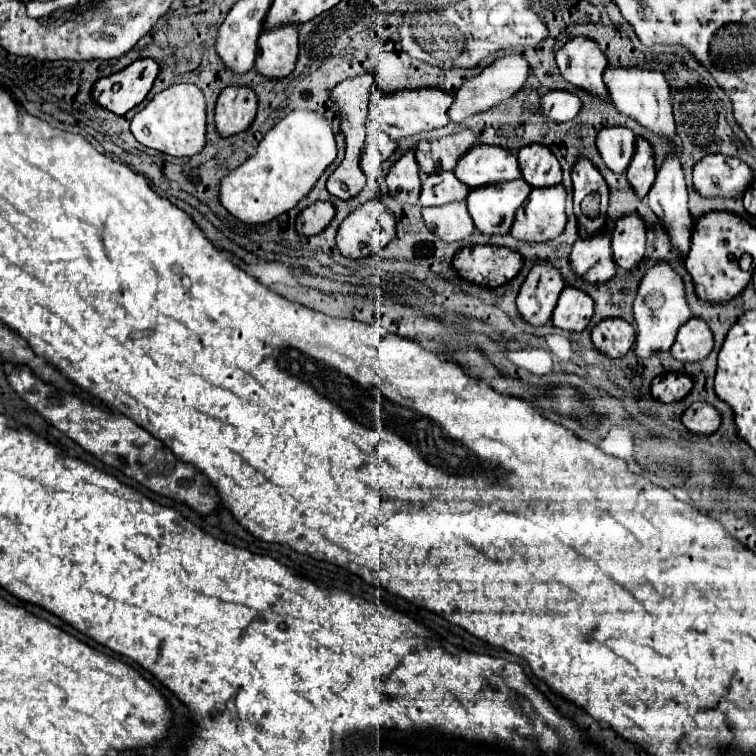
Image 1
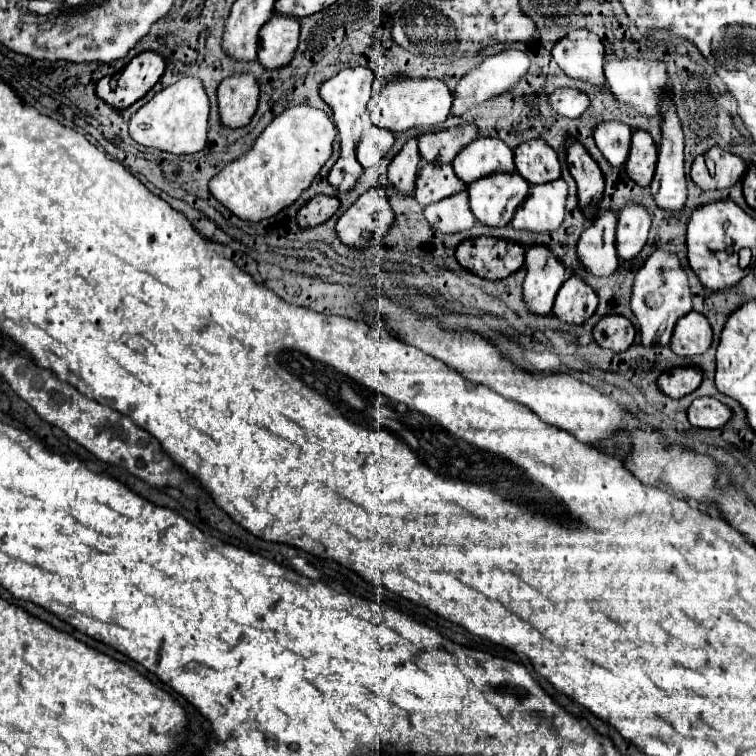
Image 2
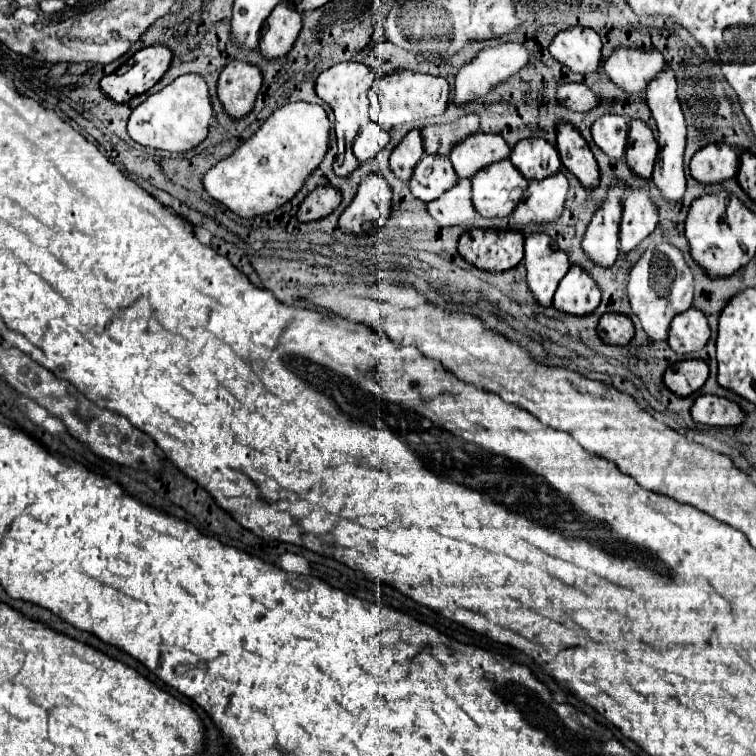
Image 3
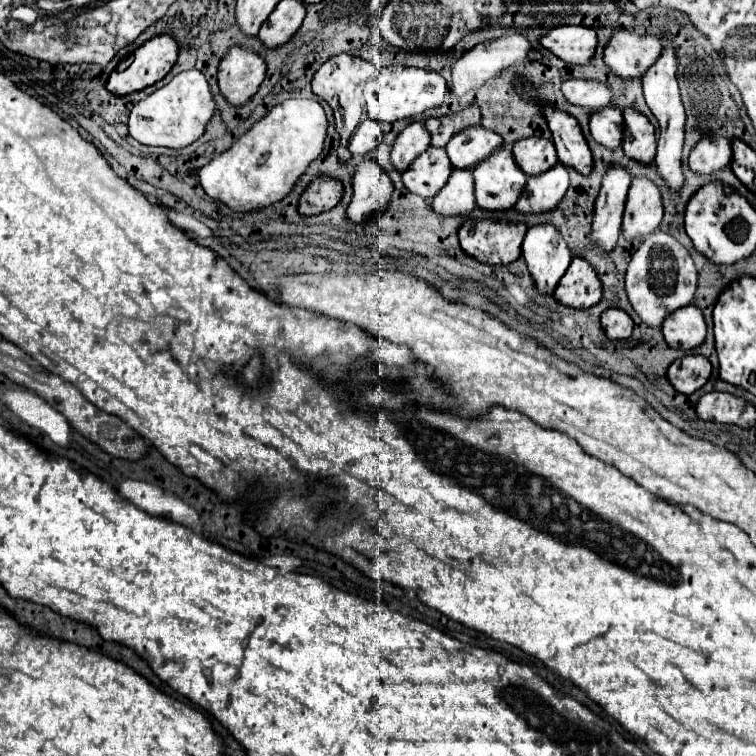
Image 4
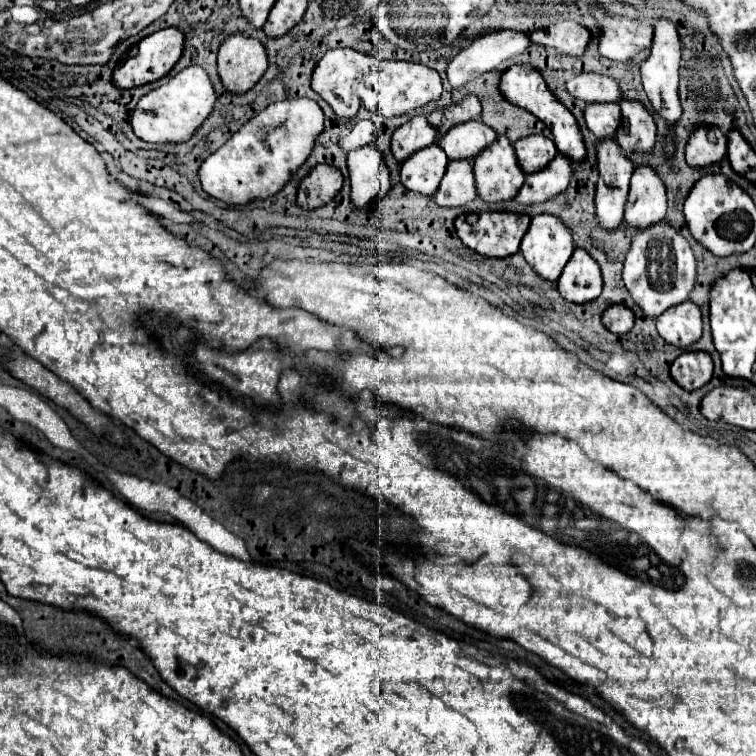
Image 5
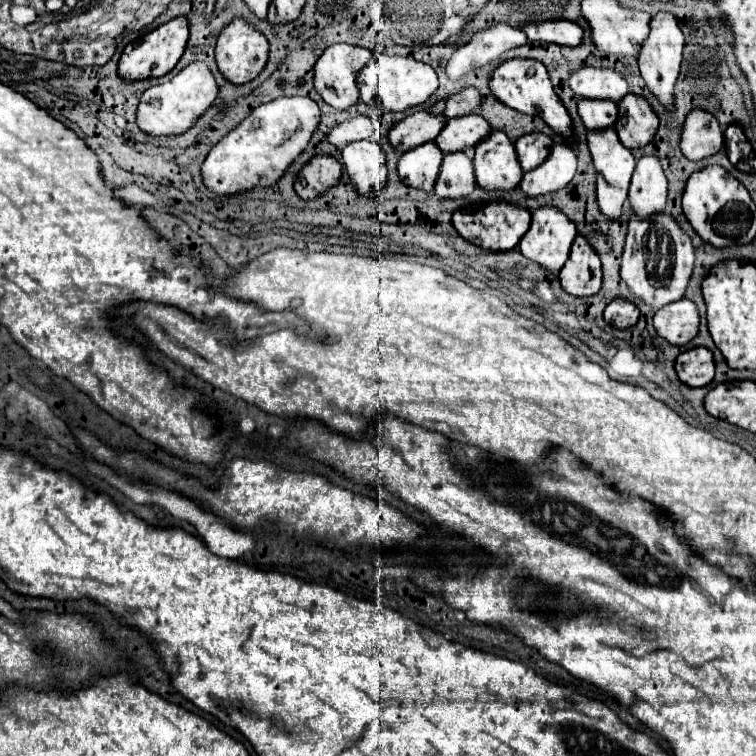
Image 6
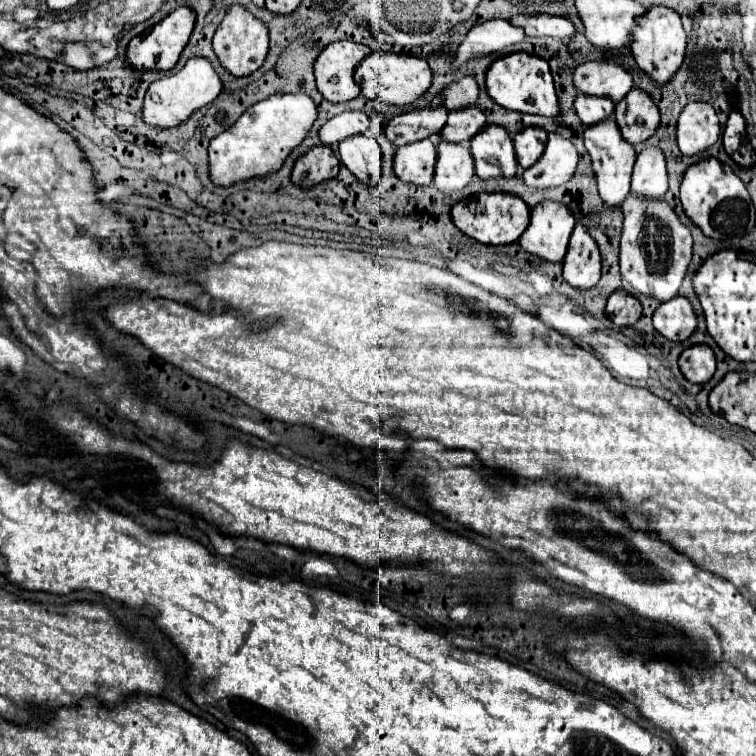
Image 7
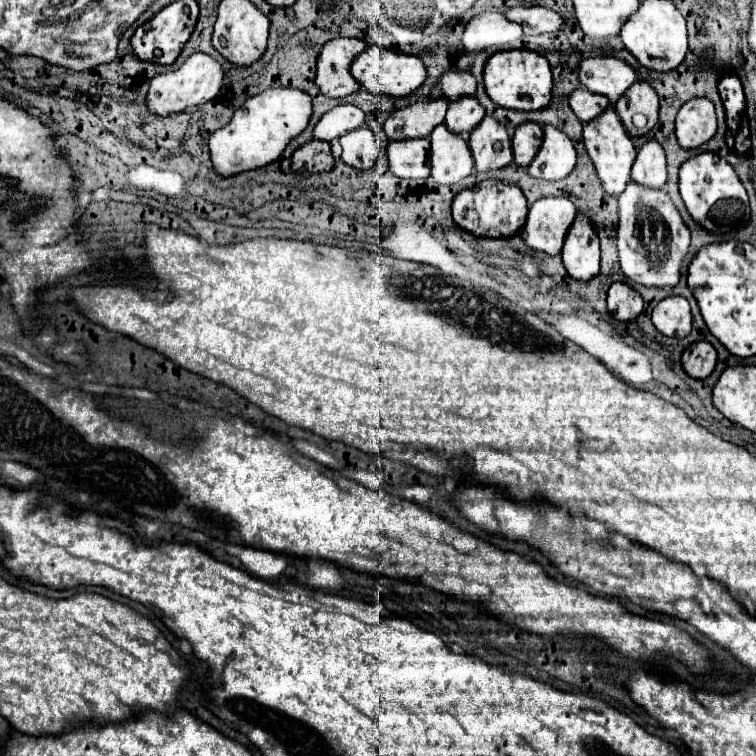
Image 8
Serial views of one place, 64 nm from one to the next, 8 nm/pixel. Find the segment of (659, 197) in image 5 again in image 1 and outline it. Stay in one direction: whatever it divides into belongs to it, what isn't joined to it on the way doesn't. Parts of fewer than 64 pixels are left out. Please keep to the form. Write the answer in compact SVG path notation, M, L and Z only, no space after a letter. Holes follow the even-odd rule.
M624 214L612 228L612 252L622 270L632 270L644 256L646 222L640 214Z

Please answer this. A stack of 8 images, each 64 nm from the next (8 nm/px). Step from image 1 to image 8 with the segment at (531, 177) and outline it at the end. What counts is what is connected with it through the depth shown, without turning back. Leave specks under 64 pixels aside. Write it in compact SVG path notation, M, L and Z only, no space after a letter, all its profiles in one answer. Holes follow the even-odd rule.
M522 122L516 126L514 136L512 136L512 152L514 160L520 166L528 166L532 158L536 156L536 150L542 144L542 128L536 122Z

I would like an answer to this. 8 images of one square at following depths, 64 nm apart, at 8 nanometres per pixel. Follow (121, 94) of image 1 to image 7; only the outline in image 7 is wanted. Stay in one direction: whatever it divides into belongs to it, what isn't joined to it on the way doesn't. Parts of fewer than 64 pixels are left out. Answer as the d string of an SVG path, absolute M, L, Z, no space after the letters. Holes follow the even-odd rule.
M178 6L168 16L164 16L158 24L154 24L148 34L138 34L128 44L128 62L130 66L136 66L138 70L158 68L158 70L170 70L176 66L180 52L184 50L196 22L196 12L190 6Z

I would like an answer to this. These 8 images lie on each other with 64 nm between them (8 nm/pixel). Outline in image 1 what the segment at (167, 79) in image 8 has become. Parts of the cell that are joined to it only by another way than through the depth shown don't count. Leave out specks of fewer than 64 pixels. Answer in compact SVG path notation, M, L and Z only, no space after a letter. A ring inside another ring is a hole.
M182 82L158 92L134 118L130 124L134 138L154 150L170 156L194 156L206 144L206 98L202 90L194 84Z

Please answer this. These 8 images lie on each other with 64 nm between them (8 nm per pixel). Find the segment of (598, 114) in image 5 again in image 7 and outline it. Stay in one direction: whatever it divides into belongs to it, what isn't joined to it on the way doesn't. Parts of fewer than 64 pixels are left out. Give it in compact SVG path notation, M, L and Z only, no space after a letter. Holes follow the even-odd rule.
M580 92L574 100L574 110L576 110L576 114L584 126L592 126L596 122L606 120L612 114L614 102L610 102L608 98L590 96L590 94Z

